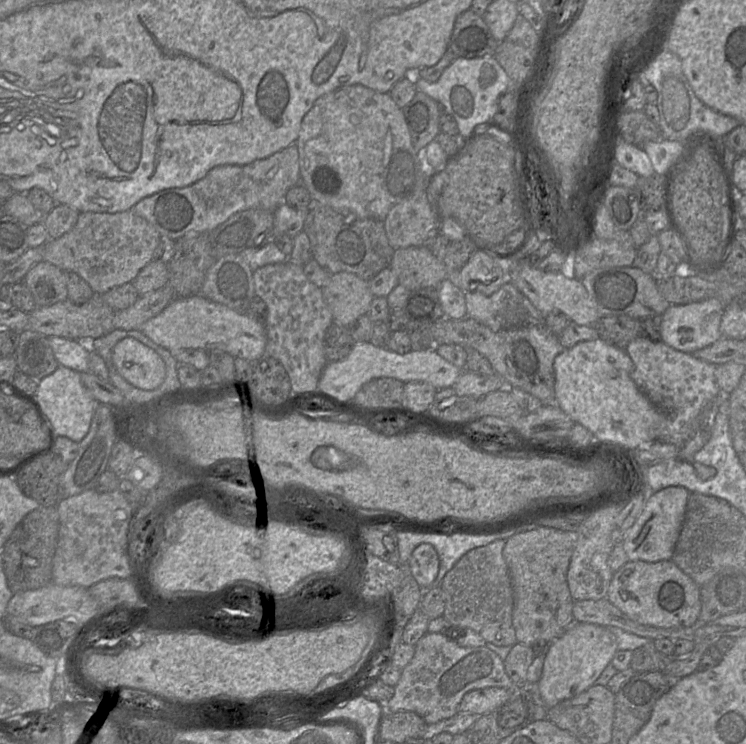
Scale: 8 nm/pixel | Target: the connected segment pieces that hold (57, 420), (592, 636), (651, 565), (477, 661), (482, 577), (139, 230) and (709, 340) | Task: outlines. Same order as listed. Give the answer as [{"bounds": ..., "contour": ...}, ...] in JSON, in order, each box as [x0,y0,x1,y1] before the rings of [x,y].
[{"bounds":[34,365,99,443],"contour":[[[60,365],[52,374],[38,381],[34,395],[55,440],[57,436],[64,436],[79,443],[86,436],[99,403],[82,383],[81,373]]]},{"bounds":[538,622,617,708],"contour":[[[574,622],[546,650],[542,675],[538,682],[540,702],[546,708],[551,708],[595,685],[617,650],[616,636],[607,626]]]},{"bounds":[606,560,700,628],"contour":[[[672,560],[628,561],[614,572],[606,598],[630,619],[659,628],[691,627],[699,622],[700,586]]]},{"bounds":[385,632,515,724],"contour":[[[427,632],[415,645],[415,654],[410,663],[402,670],[401,678],[395,686],[393,697],[385,703],[388,713],[415,712],[426,724],[437,723],[458,713],[458,706],[466,693],[475,689],[500,687],[512,690],[515,687],[505,671],[504,661],[486,646],[463,647],[447,635]]]},{"bounds":[440,540,517,646],"contour":[[[495,540],[464,554],[444,576],[440,587],[445,594],[443,617],[452,625],[470,628],[486,642],[513,646],[517,642],[513,626],[514,598],[507,564],[503,558],[506,540]]]},{"bounds":[43,210,160,294],"contour":[[[127,210],[117,213],[83,212],[75,226],[44,246],[43,261],[63,271],[79,274],[95,294],[131,283],[138,273],[154,258],[160,240],[159,232],[144,218]]]},{"bounds":[661,298,725,354],"contour":[[[716,298],[688,304],[671,304],[662,314],[661,340],[669,347],[691,354],[711,345],[722,338],[720,322],[725,307]]]}]

